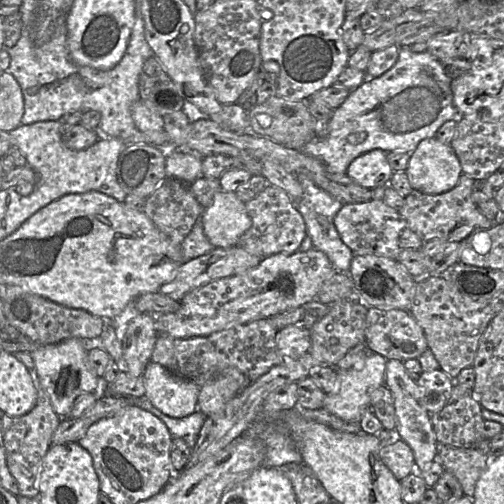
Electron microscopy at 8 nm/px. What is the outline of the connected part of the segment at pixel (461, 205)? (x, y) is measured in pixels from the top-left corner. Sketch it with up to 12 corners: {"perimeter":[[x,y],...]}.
{"perimeter":[[475,180],[415,190],[399,211],[424,242],[461,242],[496,222],[472,201]]}

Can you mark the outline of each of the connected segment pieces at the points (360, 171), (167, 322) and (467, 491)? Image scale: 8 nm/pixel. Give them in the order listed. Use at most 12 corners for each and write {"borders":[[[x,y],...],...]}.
{"borders":[[[378,149],[355,158],[346,172],[370,190],[387,186],[393,173]],[[315,248],[273,254],[156,315],[186,339],[313,301],[336,270]],[[437,442],[437,460],[473,498],[497,453]]]}

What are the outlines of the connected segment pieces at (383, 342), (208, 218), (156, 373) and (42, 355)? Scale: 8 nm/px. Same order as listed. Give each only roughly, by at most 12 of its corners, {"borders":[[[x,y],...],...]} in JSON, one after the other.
{"borders":[[[368,308],[364,343],[387,360],[428,349],[409,311]],[[220,190],[201,214],[214,247],[237,246],[251,219],[235,192]],[[162,365],[143,373],[145,398],[165,415],[198,409],[200,387]],[[79,338],[43,345],[31,357],[53,410],[97,392]]]}

